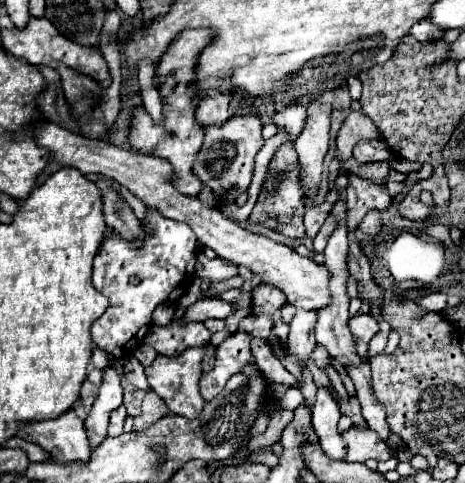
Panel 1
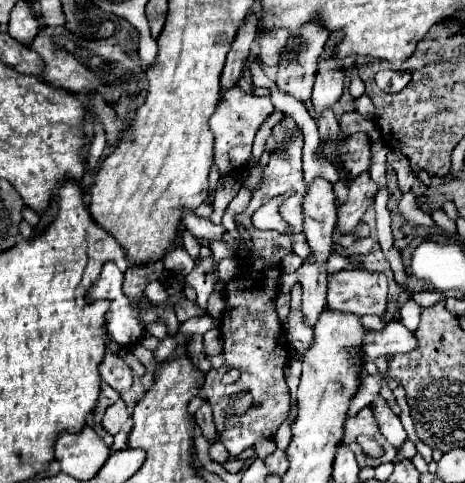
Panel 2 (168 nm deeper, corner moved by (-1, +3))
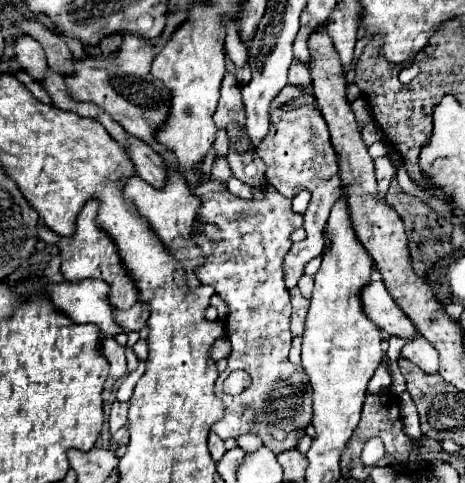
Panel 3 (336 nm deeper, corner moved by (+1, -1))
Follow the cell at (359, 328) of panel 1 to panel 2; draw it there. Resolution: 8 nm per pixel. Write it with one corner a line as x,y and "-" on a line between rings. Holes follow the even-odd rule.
392,320
384,322
382,330
366,330
364,336
364,352
370,360
384,356
384,354
400,354
400,352
410,352
416,348
416,338
410,330
404,328
402,322

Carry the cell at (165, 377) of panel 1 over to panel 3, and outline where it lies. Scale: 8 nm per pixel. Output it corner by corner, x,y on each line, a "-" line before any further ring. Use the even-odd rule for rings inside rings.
210,432
210,438
208,438
208,448
210,448
210,454
212,454
212,458
214,458
216,462
218,462
218,460
224,456
224,452
226,452
222,438
220,438
218,434
214,434
214,432

